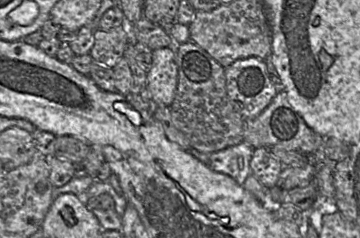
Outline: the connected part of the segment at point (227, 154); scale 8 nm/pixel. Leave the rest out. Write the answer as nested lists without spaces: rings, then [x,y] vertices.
[[[241,142],[211,153],[209,167],[216,172],[232,177],[239,185],[243,185],[251,174],[250,160],[253,153],[254,148],[251,145]]]

